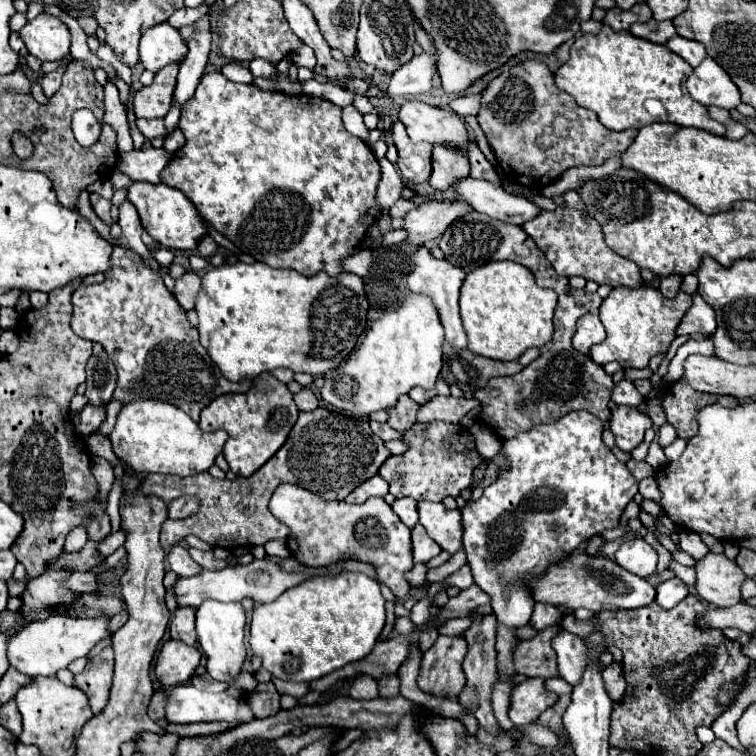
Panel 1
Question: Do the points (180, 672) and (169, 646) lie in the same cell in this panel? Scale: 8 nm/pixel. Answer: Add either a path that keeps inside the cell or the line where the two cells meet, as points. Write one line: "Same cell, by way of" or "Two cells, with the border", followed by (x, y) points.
Same cell, by way of (175, 659)

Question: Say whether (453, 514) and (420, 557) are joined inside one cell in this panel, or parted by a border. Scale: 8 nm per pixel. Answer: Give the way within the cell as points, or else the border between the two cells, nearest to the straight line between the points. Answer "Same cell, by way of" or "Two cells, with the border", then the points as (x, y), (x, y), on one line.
Two cells, with the border (419, 522), (426, 529), (427, 535), (442, 550)

